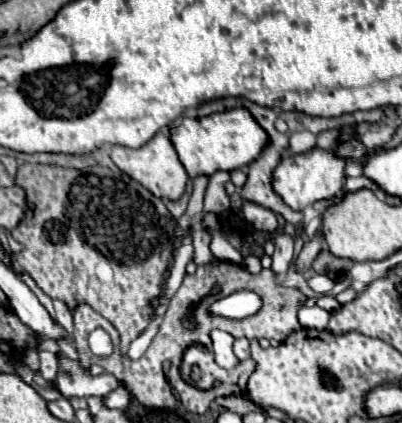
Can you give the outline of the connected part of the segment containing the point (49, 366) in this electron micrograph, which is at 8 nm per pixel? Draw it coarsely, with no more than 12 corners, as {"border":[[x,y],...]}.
{"border":[[41,350],[41,376],[55,380],[59,368],[53,352]]}

